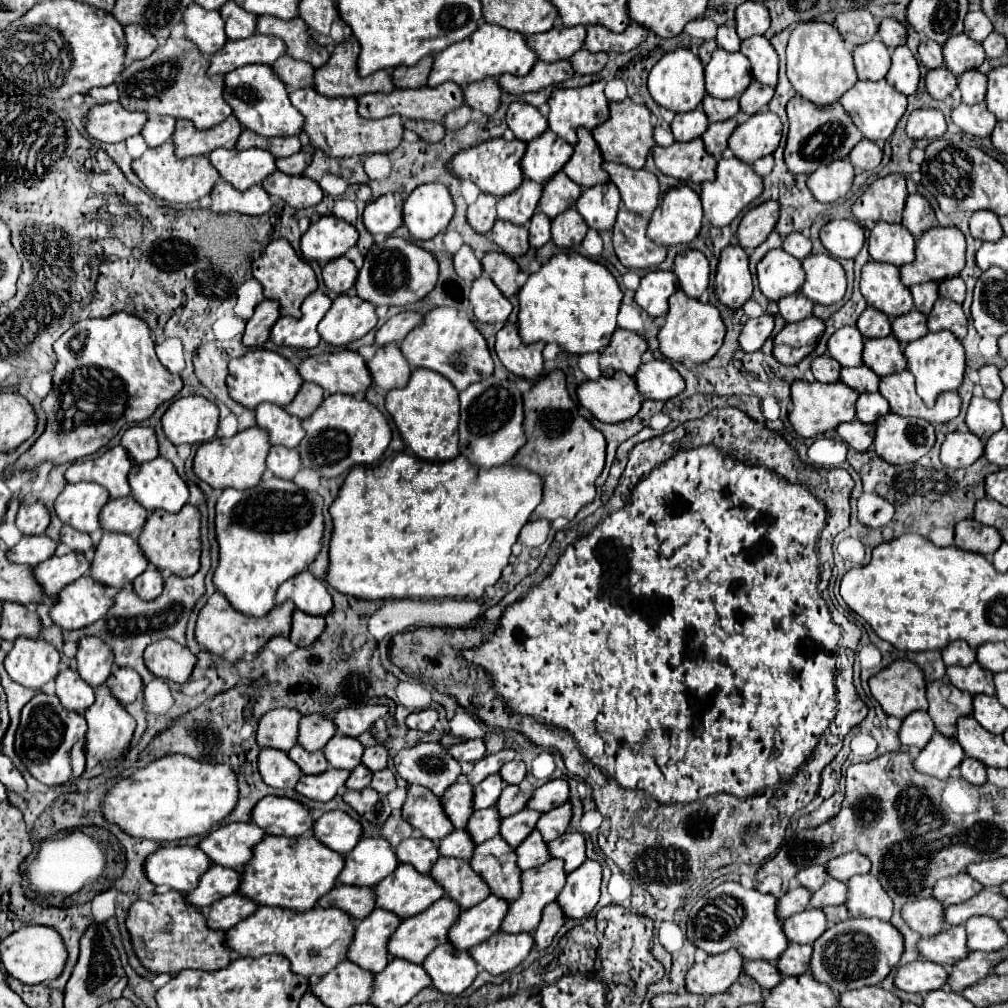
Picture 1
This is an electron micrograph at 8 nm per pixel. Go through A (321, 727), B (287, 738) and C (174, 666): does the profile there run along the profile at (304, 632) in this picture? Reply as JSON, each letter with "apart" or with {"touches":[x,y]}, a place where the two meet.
{"A":"apart","B":"apart","C":"apart"}

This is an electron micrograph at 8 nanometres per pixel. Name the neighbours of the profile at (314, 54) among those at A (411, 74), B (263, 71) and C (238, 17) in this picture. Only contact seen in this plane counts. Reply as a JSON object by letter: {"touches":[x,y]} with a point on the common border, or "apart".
{"A":"apart","B":"apart","C":{"touches":[256,23]}}

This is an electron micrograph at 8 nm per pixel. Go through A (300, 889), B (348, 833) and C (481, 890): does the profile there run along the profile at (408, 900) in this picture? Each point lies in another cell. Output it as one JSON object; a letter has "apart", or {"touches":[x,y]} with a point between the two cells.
{"A":"apart","B":"apart","C":{"touches":[438,882]}}

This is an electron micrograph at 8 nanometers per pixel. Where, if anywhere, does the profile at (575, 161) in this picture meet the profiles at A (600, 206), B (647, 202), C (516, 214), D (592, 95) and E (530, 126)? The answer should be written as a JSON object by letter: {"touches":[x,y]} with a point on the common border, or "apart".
{"A":{"touches":[595,185]},"B":{"touches":[605,171]},"C":"apart","D":{"touches":[576,132]},"E":"apart"}

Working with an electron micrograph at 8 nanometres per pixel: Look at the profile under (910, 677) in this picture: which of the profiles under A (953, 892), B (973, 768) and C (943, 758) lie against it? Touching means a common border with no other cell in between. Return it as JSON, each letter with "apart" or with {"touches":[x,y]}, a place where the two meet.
{"A":"apart","B":"apart","C":"apart"}

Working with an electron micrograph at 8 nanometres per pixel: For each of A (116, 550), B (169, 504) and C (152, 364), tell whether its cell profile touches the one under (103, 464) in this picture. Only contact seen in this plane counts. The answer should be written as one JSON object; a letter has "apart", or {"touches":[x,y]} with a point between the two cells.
{"A":"apart","B":{"touches":[127,480]},"C":{"touches":[79,459]}}

